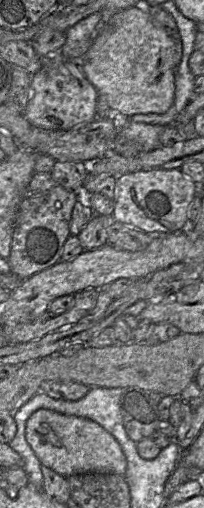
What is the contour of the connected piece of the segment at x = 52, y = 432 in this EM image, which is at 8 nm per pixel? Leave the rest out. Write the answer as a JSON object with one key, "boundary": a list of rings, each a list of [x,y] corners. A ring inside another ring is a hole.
{"boundary":[[[39,409],[27,420],[25,437],[41,464],[69,477],[85,473],[124,475],[127,460],[119,442],[93,420]]]}

